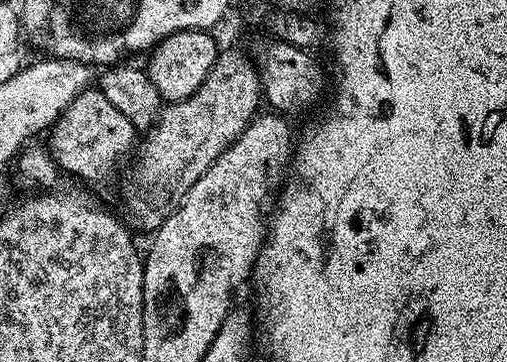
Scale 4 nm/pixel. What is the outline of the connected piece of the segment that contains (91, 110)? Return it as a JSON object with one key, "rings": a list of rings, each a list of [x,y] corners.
{"rings":[[[90,86],[74,98],[74,102],[56,119],[47,133],[46,147],[52,160],[65,172],[73,172],[81,181],[104,180],[112,167],[133,148],[138,129],[106,99],[99,87]]]}

